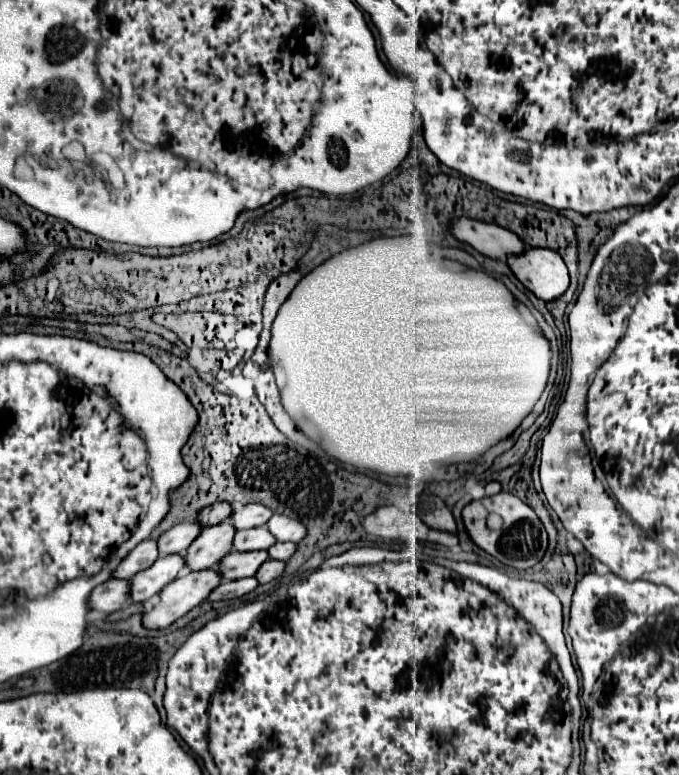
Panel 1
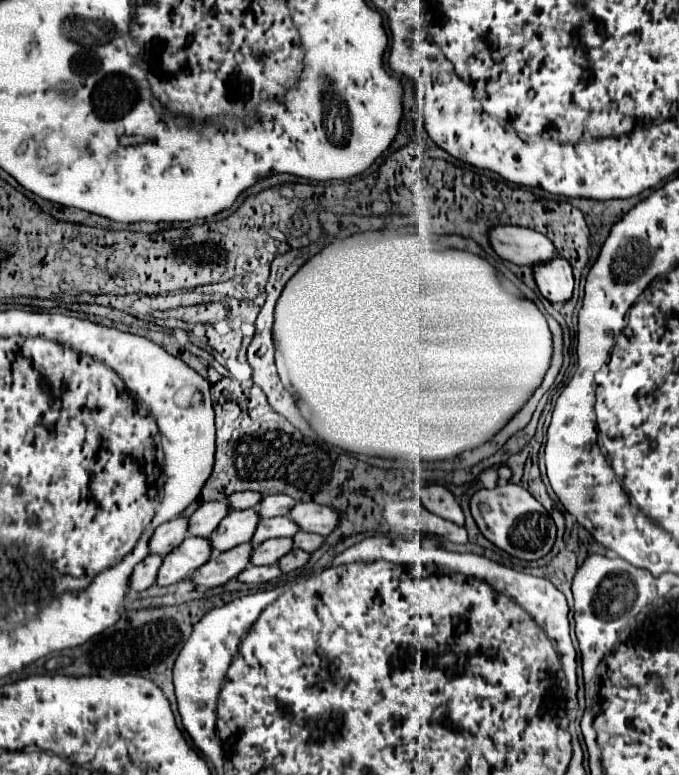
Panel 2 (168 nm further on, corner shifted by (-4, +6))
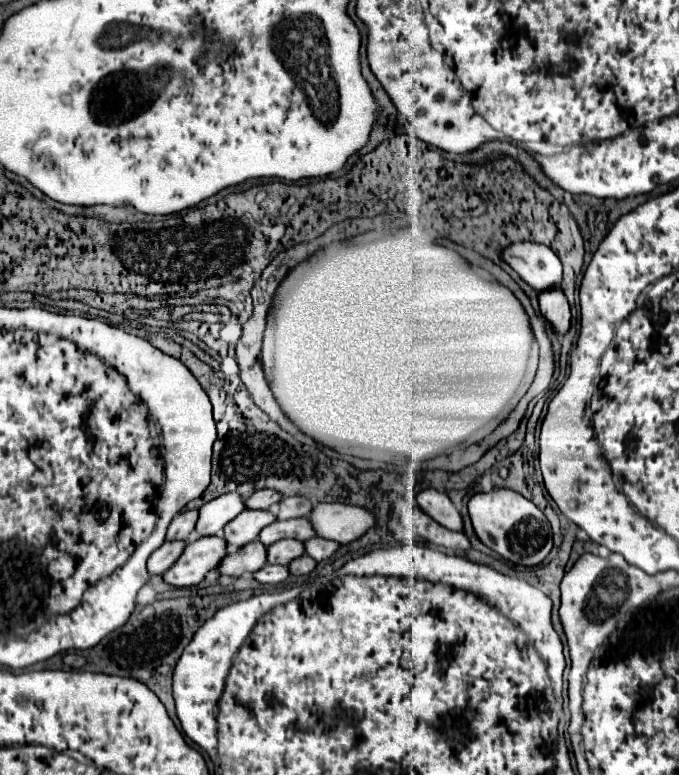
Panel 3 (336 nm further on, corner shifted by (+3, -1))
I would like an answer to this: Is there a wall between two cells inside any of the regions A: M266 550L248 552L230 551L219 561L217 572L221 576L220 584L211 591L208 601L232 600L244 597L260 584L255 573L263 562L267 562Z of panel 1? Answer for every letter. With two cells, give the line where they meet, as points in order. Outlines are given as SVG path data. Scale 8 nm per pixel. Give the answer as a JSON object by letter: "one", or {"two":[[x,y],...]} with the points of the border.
{"A":{"two":[[254,576],[246,576],[234,580],[221,580]]}}

